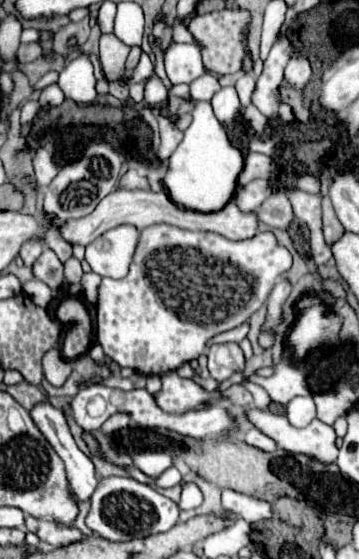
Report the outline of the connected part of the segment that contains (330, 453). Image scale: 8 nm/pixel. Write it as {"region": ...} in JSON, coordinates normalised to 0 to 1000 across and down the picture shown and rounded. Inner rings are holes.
{"region":[[[694,732],[688,742],[710,764],[811,810],[844,810],[894,828],[928,828],[939,821],[933,767],[889,750],[872,750],[844,767],[822,767],[788,742],[760,742],[721,732]]]}

